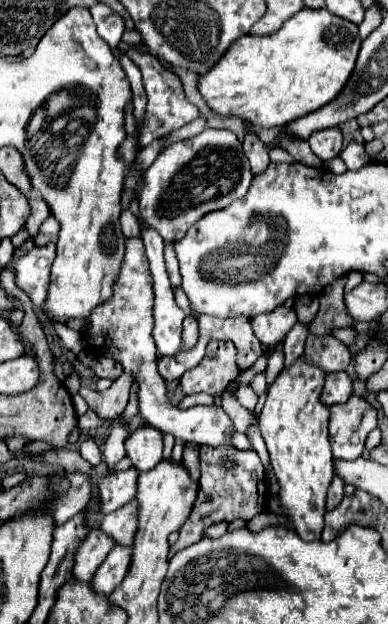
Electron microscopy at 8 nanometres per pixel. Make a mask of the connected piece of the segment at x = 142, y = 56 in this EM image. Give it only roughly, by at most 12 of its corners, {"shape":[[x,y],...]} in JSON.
{"shape":[[128,49],[148,97],[138,143],[200,115],[180,79],[154,55]]}

